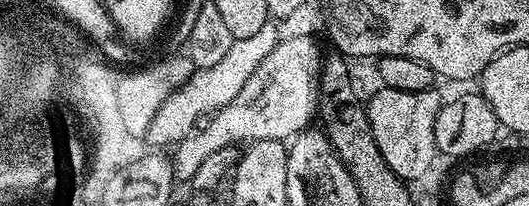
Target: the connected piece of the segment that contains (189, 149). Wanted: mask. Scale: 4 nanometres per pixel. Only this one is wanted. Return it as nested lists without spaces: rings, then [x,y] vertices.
[[[295,34],[292,38],[280,37],[273,52],[262,58],[253,76],[241,84],[241,92],[237,92],[227,106],[210,115],[206,119],[207,126],[200,125],[193,136],[177,143],[173,150],[174,177],[180,183],[190,183],[197,168],[201,168],[201,160],[217,152],[217,148],[250,144],[255,140],[283,142],[302,134],[312,125],[311,117],[313,120],[317,114],[320,65],[321,51],[313,39],[303,34]]]

